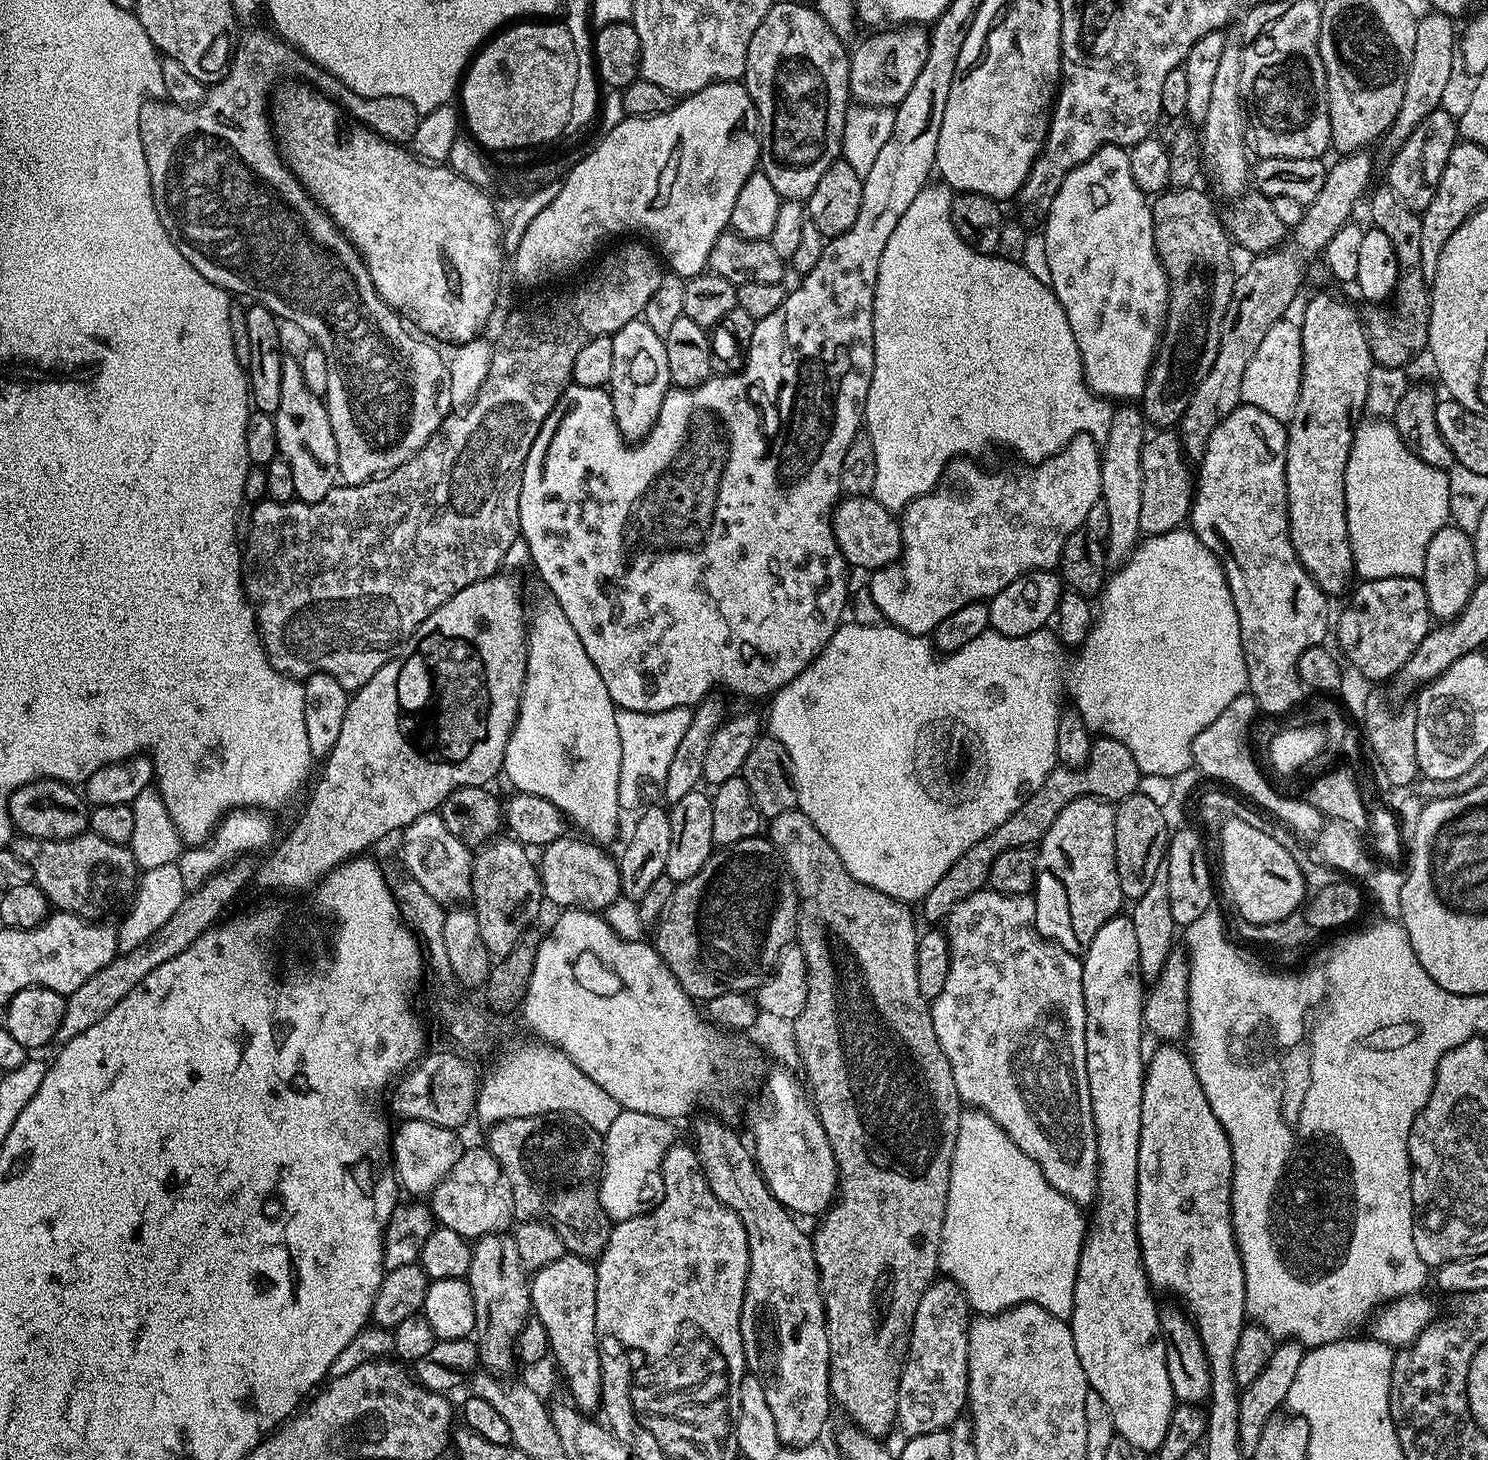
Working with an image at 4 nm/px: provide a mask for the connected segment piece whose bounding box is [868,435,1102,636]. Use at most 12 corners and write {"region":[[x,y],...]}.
{"region":[[1101,445],[1017,472],[953,460],[871,573],[928,636],[1059,565],[1101,503]]}

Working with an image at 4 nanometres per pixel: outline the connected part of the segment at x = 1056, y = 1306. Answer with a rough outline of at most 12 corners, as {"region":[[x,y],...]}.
{"region":[[961,1111],[940,1272],[1068,1320],[1081,1205]]}

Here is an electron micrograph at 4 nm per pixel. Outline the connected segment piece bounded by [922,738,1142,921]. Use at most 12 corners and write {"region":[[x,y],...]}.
{"region":[[1122,742],[1053,768],[1002,826],[978,838],[922,901],[943,921],[988,884],[998,854],[1039,845],[1070,802],[1137,795]]}

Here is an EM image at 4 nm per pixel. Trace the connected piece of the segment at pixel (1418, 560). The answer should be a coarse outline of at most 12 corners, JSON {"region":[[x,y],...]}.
{"region":[[1368,418],[1346,462],[1361,581],[1420,578],[1448,473]]}

